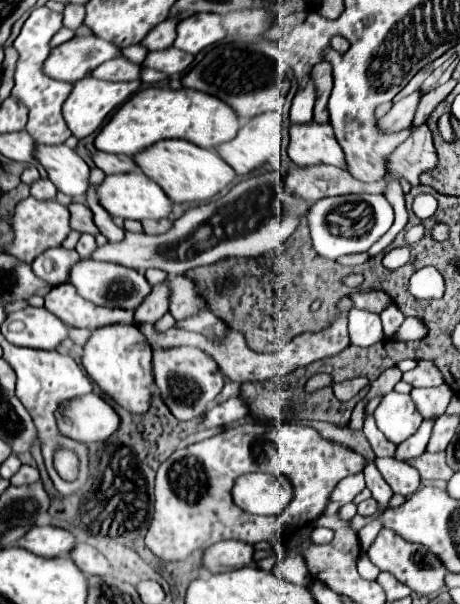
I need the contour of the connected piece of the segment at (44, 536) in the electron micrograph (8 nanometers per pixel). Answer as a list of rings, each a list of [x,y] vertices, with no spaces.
[[[33,526],[21,540],[19,546],[41,556],[41,558],[57,558],[67,556],[77,544],[77,538],[65,530],[55,526]]]

